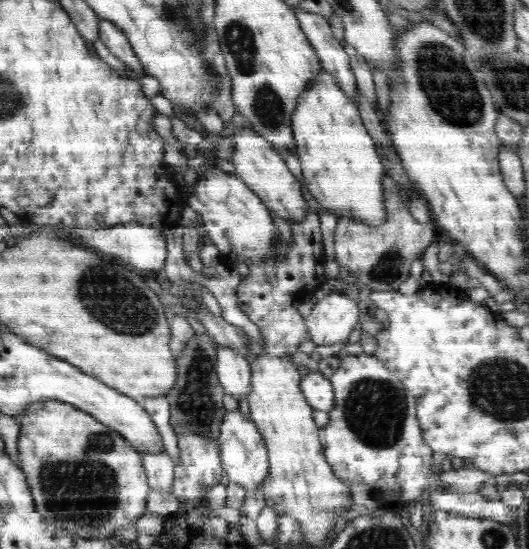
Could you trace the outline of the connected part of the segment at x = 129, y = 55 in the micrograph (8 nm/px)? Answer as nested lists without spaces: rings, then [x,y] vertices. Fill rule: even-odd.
[[[99,17],[99,39],[104,42],[116,58],[119,58],[139,74],[144,75],[145,70],[139,61],[138,55],[132,49],[126,33],[116,26],[116,23]]]

